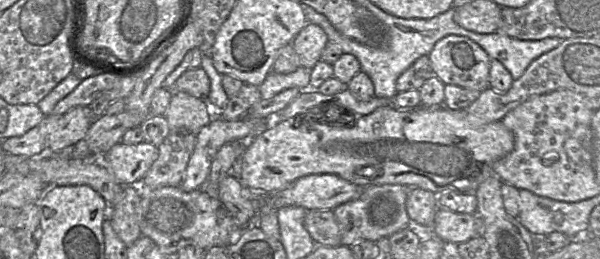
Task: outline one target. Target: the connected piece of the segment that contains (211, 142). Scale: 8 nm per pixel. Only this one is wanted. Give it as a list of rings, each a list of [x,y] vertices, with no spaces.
[[[213,117],[195,135],[196,144],[180,187],[186,192],[203,188],[212,161],[224,144],[232,141],[249,141],[269,127],[273,121],[273,119],[255,118],[227,121],[220,117]]]

